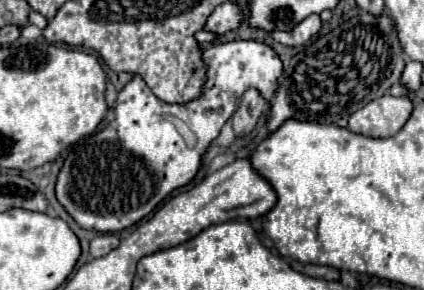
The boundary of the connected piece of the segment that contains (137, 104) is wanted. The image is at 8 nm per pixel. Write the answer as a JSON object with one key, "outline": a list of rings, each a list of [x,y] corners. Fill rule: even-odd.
{"outline":[[[260,41],[216,43],[204,49],[202,57],[208,65],[208,81],[204,85],[204,93],[200,99],[190,101],[186,105],[164,103],[148,89],[144,79],[136,75],[118,93],[116,119],[108,123],[108,127],[102,129],[100,133],[94,133],[72,147],[58,175],[56,197],[80,227],[98,233],[116,233],[136,225],[140,219],[150,215],[174,189],[188,185],[198,175],[204,153],[208,151],[210,143],[218,137],[224,123],[234,115],[240,95],[244,95],[248,87],[256,87],[260,95],[264,95],[266,103],[274,97],[278,77],[282,75],[282,61],[276,55],[276,51],[266,43]]]}

